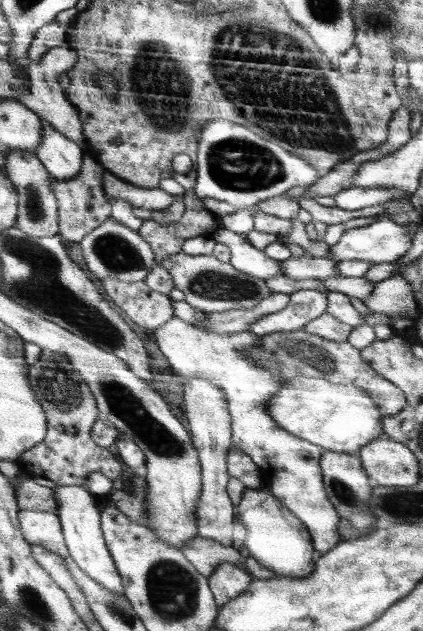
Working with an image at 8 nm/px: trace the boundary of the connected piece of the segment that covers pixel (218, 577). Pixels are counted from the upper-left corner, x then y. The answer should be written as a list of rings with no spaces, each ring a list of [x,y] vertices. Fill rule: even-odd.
[[[224,563],[208,579],[210,580],[211,591],[215,595],[215,601],[222,607],[226,601],[232,600],[242,591],[246,591],[252,577],[245,569]]]

